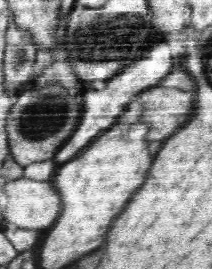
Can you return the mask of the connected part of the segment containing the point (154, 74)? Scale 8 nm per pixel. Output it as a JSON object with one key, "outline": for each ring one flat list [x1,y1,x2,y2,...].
{"outline":[[161,41,161,43,155,43,155,47,147,47,141,59,133,61,119,75,110,79,105,89,88,90,85,93,85,117,81,118,81,125,78,125,77,133,74,133,73,137,56,153,54,161,67,161,80,152,100,131,109,128,121,113,125,113,127,105,133,101,133,97,137,97,137,93,157,86,163,77,167,77,173,65,175,63,173,63,171,47,167,45,167,42]]}

